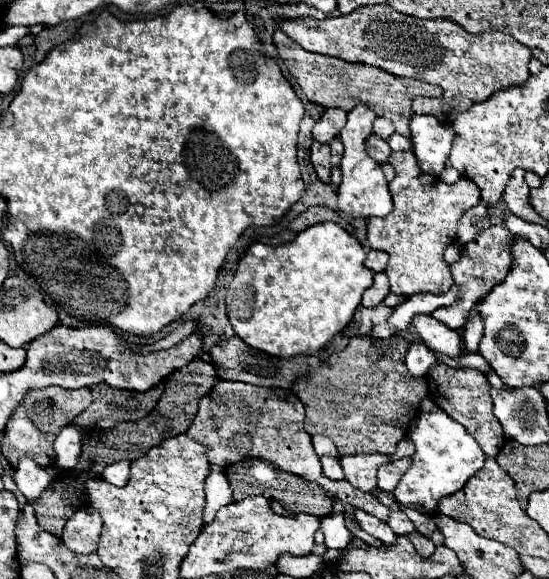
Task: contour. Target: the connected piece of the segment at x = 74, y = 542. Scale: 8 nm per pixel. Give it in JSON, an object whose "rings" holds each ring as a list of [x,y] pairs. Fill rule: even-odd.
{"rings":[[[91,506],[77,510],[65,524],[61,540],[75,554],[93,554],[97,552],[101,540],[101,514]]]}

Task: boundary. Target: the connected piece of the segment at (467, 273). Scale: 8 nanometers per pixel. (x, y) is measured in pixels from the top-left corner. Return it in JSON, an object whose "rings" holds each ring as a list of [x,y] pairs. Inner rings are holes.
{"rings":[[[491,226],[491,230],[481,232],[473,242],[463,246],[463,258],[455,264],[451,264],[451,274],[455,285],[459,288],[459,300],[451,304],[451,306],[443,306],[437,308],[431,316],[437,318],[439,322],[447,324],[449,328],[463,328],[465,326],[465,318],[469,314],[469,310],[475,306],[477,300],[483,298],[483,294],[487,294],[495,284],[499,284],[505,274],[509,272],[511,266],[511,254],[509,254],[509,244],[511,244],[511,232],[507,226]]]}

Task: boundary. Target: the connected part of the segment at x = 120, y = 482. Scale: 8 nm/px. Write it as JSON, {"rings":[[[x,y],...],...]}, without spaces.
{"rings":[[[121,460],[121,462],[113,462],[113,464],[105,466],[101,478],[115,484],[115,486],[125,486],[129,480],[129,462]]]}

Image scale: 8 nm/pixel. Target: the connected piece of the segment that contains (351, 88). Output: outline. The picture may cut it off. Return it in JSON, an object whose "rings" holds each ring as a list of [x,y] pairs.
{"rings":[[[275,30],[273,42],[277,46],[279,58],[285,62],[287,70],[297,80],[297,84],[301,86],[309,102],[319,104],[323,108],[343,108],[345,112],[353,110],[357,104],[367,104],[377,116],[389,118],[395,126],[395,132],[405,138],[411,138],[409,124],[411,124],[411,116],[415,114],[411,108],[413,98],[417,96],[435,98],[443,94],[439,86],[425,84],[413,78],[399,78],[399,76],[387,74],[385,70],[377,70],[377,66],[371,66],[371,64],[343,62],[341,58],[309,52],[303,46],[299,46],[295,40],[291,40],[283,30]]]}

